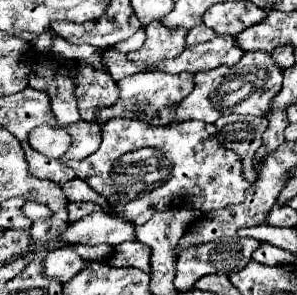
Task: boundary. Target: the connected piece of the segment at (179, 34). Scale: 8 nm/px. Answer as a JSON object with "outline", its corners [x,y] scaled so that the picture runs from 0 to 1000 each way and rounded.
{"outline":[[[539,71],[492,85],[492,146],[471,173],[438,180],[431,193],[458,220],[525,220],[545,200],[599,193],[620,173],[633,98],[566,98]]]}

